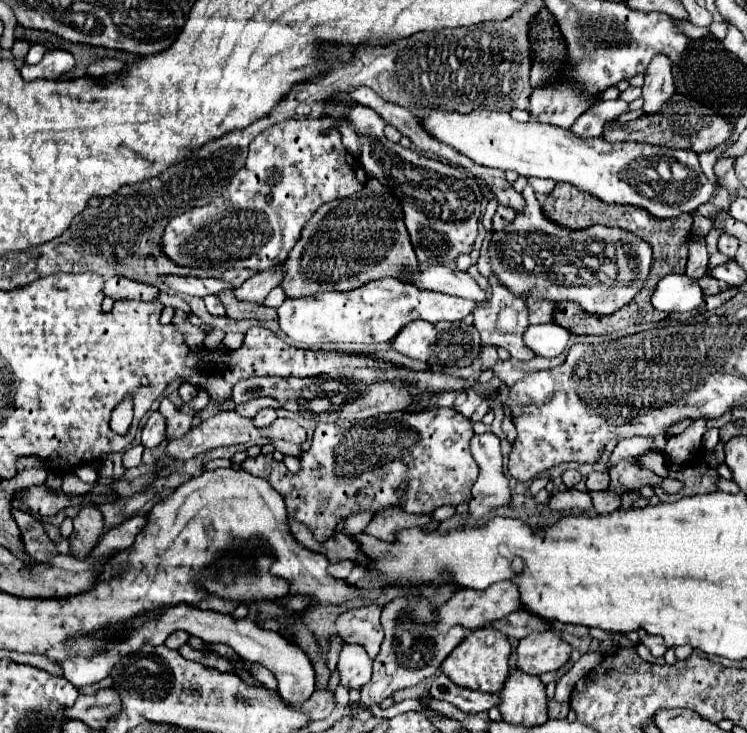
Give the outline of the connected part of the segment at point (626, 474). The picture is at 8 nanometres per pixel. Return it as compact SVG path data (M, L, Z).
M626 459L620 461L616 467L610 469L610 483L612 483L612 491L622 495L626 491L632 489L642 489L646 485L656 485L656 475L652 471L644 471L640 467L634 465L634 459Z

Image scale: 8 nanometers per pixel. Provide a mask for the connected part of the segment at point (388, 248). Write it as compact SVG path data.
M370 179L356 197L346 199L336 209L334 203L324 203L314 213L284 267L284 293L296 299L316 295L316 291L352 291L370 281L394 277L400 267L416 271L418 259L404 227L400 201L376 179Z

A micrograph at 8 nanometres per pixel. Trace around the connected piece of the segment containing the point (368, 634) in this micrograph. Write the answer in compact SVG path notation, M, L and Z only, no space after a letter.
M378 605L344 611L336 619L338 635L344 639L344 643L364 645L366 651L370 653L370 657L376 657L380 643L382 643L382 627L380 627L380 623L376 623L378 613L380 613Z

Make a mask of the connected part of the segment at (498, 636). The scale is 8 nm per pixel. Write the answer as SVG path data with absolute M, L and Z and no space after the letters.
M492 627L476 629L472 631L452 655L442 663L444 675L456 683L458 687L468 687L468 689L478 689L484 693L500 693L508 675L508 659L510 659L510 641L506 635Z

